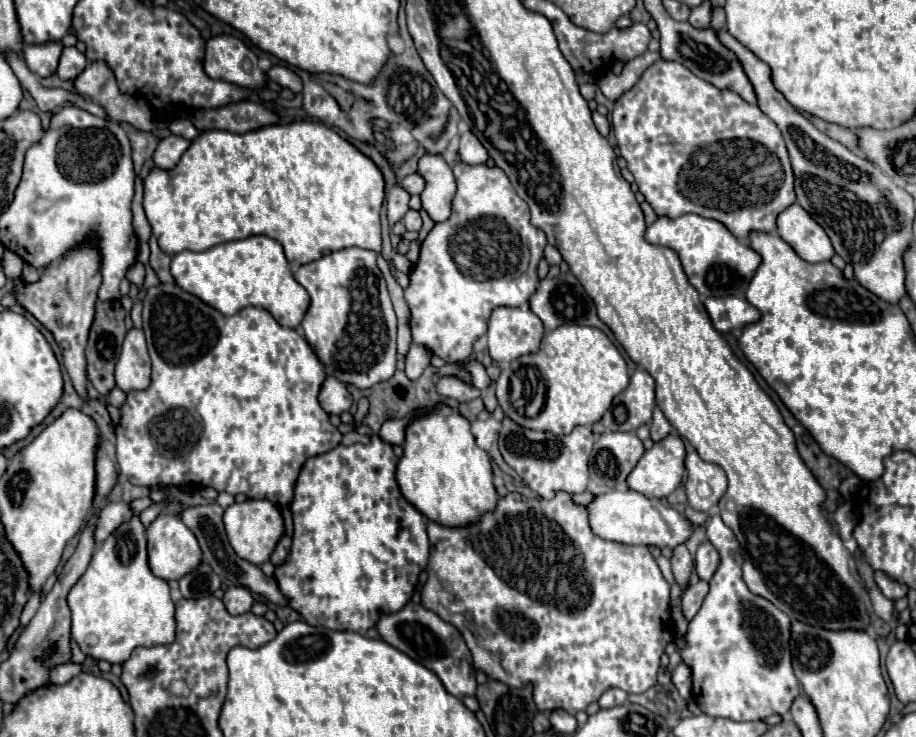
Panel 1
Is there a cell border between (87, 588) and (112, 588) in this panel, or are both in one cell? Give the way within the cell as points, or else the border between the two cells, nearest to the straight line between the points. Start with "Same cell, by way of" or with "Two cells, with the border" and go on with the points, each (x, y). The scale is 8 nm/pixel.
Same cell, by way of (94, 582)

